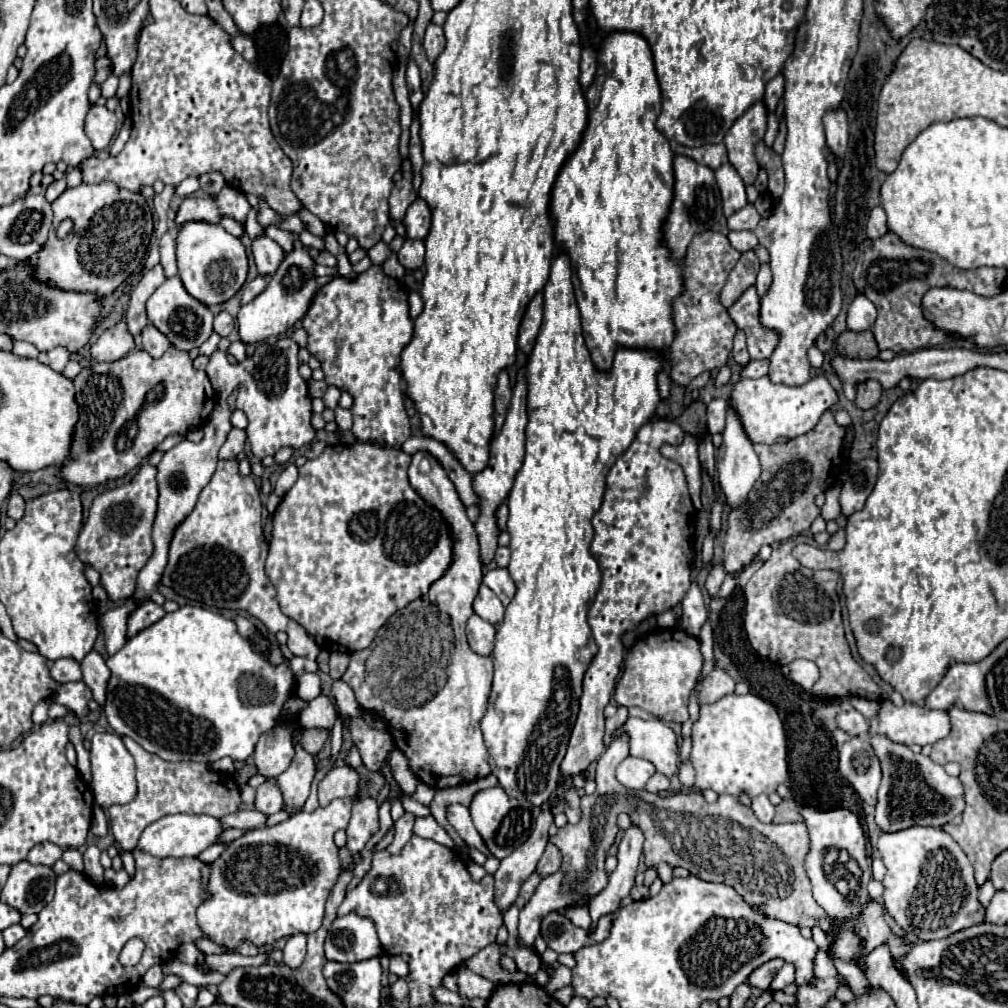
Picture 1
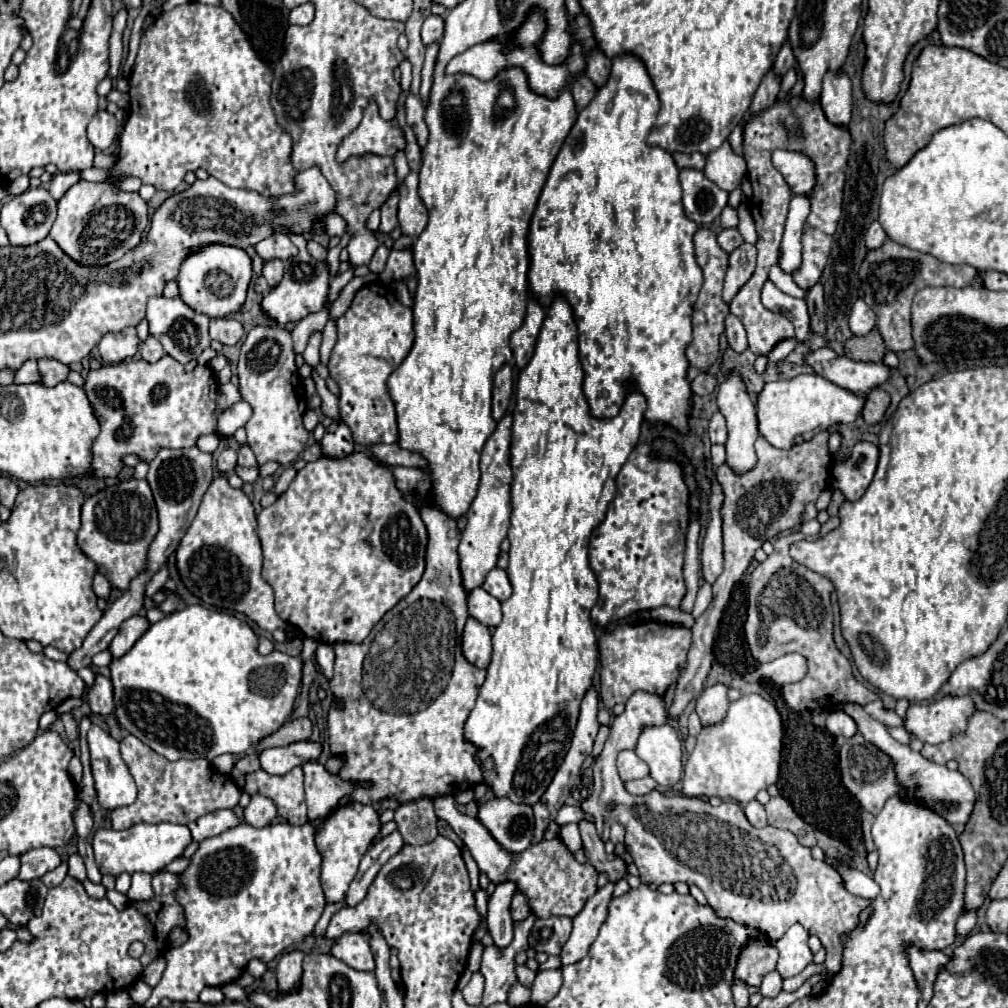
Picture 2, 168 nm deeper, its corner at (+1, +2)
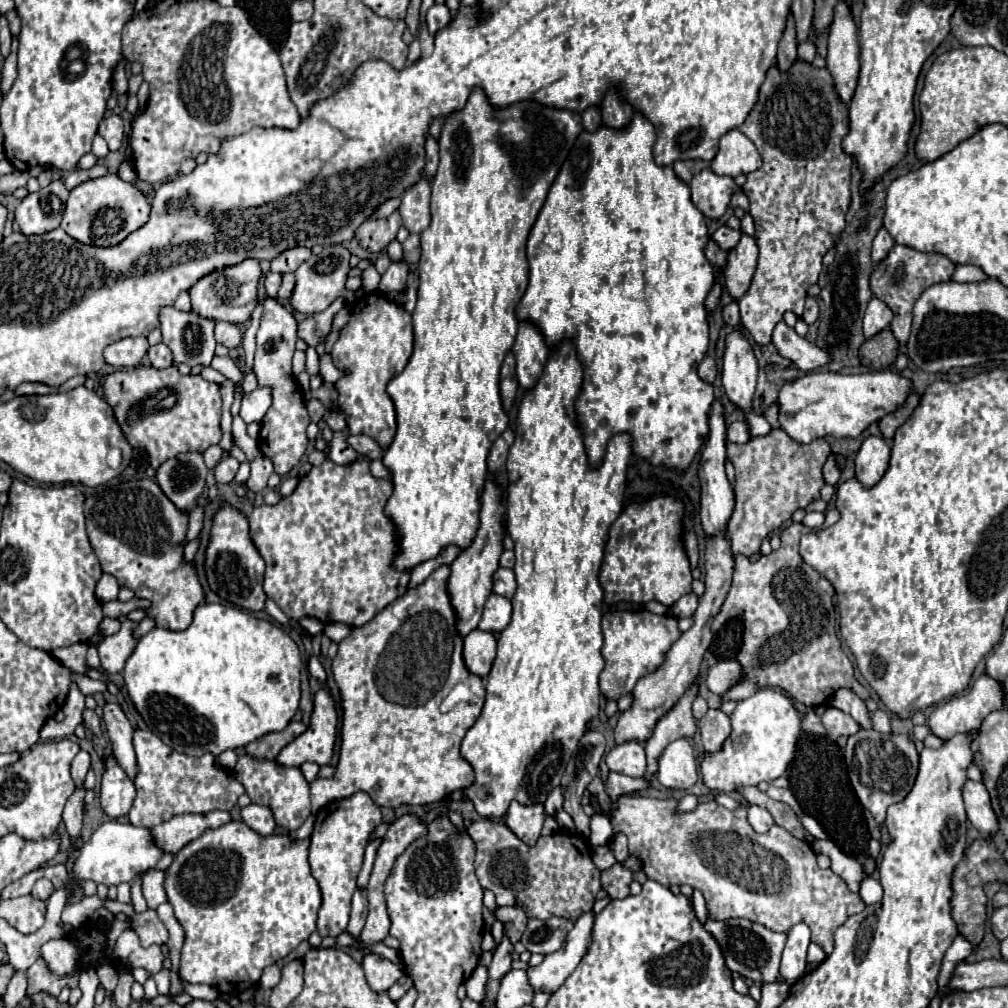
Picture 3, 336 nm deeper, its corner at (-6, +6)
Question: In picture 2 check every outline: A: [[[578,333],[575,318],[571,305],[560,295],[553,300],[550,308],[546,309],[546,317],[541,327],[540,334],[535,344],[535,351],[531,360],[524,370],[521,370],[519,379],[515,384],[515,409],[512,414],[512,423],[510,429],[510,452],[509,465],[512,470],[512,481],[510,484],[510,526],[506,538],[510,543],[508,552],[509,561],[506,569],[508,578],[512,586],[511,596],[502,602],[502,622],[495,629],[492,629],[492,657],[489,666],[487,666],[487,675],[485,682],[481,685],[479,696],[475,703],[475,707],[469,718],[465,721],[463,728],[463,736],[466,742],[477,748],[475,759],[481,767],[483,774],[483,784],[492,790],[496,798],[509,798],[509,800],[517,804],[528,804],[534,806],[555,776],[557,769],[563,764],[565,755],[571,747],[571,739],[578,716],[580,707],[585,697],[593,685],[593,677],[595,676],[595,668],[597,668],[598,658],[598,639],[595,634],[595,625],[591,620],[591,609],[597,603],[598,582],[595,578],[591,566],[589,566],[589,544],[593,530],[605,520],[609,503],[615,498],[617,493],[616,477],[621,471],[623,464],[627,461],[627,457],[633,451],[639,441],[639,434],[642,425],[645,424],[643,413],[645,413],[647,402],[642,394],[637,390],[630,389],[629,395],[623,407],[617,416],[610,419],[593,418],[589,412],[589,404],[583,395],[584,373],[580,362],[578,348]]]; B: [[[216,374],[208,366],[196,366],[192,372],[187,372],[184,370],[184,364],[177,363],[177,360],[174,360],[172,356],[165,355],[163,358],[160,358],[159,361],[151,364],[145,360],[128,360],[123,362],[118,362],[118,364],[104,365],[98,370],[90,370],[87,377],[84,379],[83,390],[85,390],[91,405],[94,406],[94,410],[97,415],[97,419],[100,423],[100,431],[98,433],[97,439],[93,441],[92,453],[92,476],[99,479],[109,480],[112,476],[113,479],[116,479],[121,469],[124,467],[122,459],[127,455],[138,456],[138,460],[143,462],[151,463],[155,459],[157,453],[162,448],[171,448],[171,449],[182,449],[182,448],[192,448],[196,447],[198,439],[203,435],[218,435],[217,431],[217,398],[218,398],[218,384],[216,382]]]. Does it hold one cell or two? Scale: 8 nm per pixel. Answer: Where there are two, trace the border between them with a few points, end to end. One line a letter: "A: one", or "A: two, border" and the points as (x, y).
A: one
B: one

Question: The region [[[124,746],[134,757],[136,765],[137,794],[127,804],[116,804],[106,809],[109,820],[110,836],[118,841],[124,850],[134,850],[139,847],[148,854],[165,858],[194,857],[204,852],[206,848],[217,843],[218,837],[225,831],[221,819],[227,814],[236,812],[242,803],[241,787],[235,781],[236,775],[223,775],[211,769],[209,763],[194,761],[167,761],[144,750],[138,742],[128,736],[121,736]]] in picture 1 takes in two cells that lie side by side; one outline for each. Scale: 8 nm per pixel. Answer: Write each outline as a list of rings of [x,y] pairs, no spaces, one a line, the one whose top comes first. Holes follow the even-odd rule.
[[[121,736],[124,746],[134,757],[136,765],[137,794],[127,804],[116,804],[106,809],[110,836],[118,841],[124,850],[134,850],[149,824],[169,814],[208,814],[218,819],[236,812],[242,803],[241,787],[235,781],[236,775],[223,775],[211,769],[209,763],[194,761],[167,761],[144,750],[138,742],[128,736]]]
[[[169,814],[152,822],[143,830],[138,847],[148,854],[158,856],[158,858],[166,856],[174,858],[198,857],[206,848],[217,843],[218,837],[224,831],[225,825],[221,819],[208,814]]]

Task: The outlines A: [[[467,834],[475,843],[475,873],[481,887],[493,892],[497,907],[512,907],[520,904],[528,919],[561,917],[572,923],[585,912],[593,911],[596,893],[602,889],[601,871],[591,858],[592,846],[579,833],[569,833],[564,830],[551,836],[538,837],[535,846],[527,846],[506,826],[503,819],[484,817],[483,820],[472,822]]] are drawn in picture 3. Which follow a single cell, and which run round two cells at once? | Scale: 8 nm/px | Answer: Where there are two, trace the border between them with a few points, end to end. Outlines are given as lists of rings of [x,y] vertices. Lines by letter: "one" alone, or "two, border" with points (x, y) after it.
A: one

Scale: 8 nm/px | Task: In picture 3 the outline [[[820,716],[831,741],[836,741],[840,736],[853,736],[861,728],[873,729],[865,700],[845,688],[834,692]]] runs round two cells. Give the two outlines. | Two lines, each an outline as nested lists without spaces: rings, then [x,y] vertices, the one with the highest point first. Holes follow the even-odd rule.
[[[845,688],[836,690],[830,698],[828,706],[838,708],[838,710],[849,714],[860,724],[861,728],[873,729],[870,711],[865,704],[865,700],[861,700],[852,690]]]
[[[826,706],[820,716],[827,737],[830,737],[831,741],[836,741],[840,736],[853,736],[861,729],[860,724],[852,716],[838,708]]]

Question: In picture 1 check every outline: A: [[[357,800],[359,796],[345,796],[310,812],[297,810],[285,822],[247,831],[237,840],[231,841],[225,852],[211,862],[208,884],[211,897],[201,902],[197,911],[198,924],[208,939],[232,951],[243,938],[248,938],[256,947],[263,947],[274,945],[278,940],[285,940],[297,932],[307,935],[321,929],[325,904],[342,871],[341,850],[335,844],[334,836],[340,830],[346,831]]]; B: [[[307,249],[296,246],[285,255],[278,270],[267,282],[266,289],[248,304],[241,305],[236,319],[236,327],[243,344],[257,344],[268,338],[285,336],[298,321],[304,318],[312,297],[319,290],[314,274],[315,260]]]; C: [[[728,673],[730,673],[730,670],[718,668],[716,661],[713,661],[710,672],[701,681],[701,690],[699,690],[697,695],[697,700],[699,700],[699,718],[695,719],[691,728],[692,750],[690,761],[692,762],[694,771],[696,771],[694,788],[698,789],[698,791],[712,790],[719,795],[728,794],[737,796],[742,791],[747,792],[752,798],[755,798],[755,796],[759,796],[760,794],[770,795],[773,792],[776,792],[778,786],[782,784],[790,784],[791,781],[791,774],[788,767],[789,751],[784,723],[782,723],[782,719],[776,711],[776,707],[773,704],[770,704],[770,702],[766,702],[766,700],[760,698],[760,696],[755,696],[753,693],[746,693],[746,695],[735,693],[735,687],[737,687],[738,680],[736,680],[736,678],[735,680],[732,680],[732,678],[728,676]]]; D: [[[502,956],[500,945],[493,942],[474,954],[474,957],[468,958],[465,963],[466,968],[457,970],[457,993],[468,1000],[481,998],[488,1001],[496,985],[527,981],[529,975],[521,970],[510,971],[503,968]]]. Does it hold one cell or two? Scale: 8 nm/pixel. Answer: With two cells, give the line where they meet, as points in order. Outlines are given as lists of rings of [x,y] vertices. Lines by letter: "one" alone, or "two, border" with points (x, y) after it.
A: one
B: one
C: two, border (734, 693), (727, 693), (712, 702), (699, 704)
D: two, border (466, 967), (481, 975), (496, 984)

